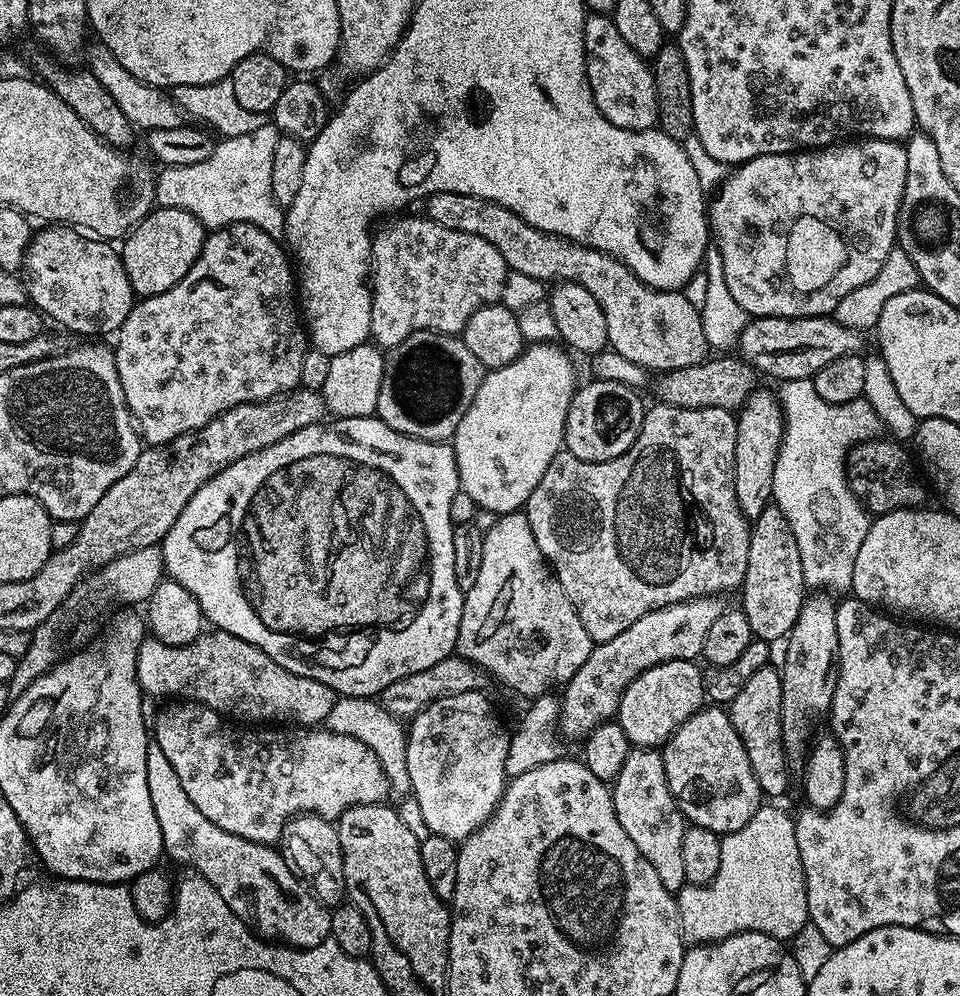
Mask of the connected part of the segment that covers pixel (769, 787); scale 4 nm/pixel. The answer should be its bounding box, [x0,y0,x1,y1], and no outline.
[726,666,790,795]

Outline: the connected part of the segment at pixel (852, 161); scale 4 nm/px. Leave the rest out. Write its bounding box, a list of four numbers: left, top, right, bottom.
[707,138,906,318]

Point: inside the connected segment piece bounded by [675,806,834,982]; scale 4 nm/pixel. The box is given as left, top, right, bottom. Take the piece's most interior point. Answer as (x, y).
(760, 887)

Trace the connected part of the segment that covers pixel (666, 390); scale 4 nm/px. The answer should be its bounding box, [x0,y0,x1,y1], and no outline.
[655,354,758,413]

